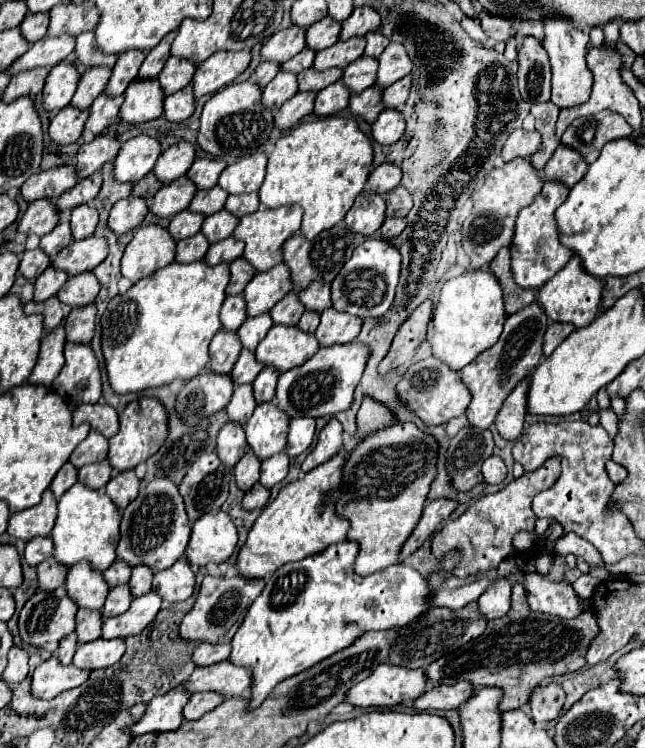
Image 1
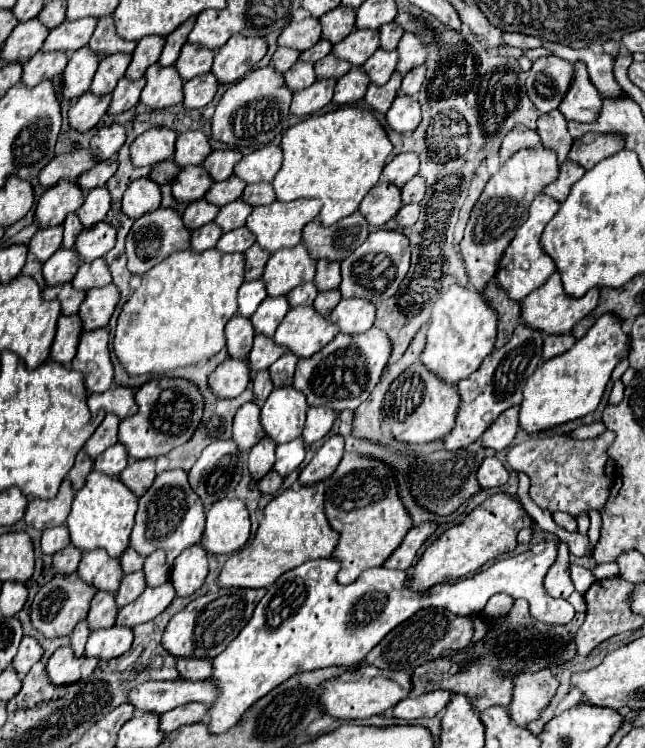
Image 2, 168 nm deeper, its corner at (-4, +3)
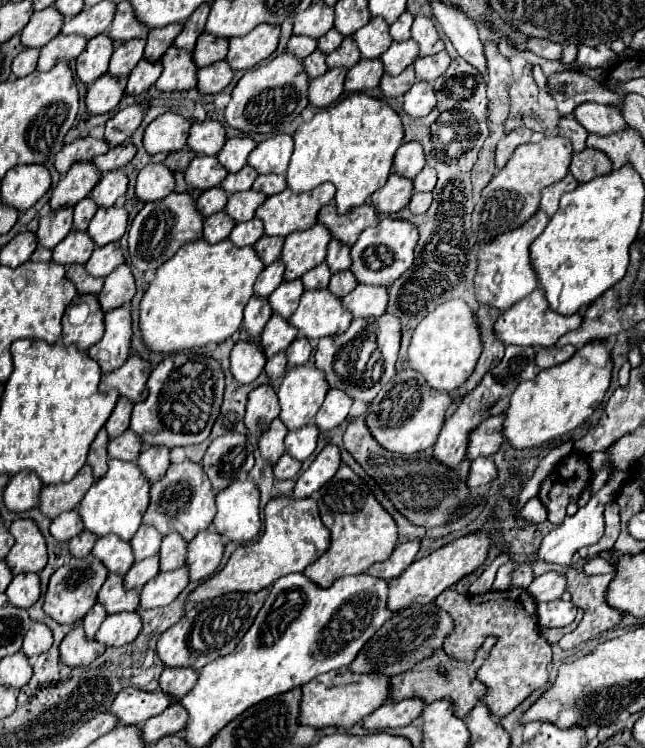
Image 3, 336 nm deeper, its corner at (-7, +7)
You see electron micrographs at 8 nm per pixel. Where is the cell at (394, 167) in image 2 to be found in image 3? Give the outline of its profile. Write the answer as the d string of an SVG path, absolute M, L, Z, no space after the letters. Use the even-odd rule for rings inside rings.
M405 142L399 146L395 152L393 160L393 172L405 176L405 178L415 178L425 166L425 154L421 144L417 142Z

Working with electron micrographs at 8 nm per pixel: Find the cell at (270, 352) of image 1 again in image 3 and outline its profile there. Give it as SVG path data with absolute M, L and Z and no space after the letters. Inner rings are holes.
M329 290L303 292L299 308L289 318L289 324L297 328L307 340L319 340L323 336L341 336L349 324L351 314L341 306L341 300Z

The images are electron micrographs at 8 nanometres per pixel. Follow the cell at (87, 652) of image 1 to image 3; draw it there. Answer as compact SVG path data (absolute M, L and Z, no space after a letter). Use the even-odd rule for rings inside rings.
M137 612L109 614L95 634L95 640L105 646L123 646L133 642L141 632L141 618Z

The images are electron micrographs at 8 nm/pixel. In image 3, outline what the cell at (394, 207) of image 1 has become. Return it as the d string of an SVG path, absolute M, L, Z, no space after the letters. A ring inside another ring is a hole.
M425 166L415 178L413 178L413 192L431 192L437 182L437 172L429 166Z

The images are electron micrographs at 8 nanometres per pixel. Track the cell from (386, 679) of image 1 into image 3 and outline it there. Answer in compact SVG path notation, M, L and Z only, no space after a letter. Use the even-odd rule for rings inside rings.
M349 668L331 670L327 674L315 676L309 684L303 686L301 700L301 724L309 724L313 728L325 726L353 726L373 710L383 706L389 700L389 676L381 674L355 674Z

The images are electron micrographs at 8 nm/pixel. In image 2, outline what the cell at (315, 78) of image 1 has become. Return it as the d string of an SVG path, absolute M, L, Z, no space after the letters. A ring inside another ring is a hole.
M328 54L326 58L322 58L322 60L318 60L316 64L314 64L314 68L316 68L316 76L318 76L318 80L320 78L342 78L344 74L348 74L348 70L352 68L352 64L350 62L346 62L346 60L338 60L338 58L334 58L332 54Z

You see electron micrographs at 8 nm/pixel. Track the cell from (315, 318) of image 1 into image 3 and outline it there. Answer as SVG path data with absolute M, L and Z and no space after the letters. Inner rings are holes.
M345 270L345 272L337 272L337 274L333 274L331 276L331 282L329 282L329 292L333 294L333 296L337 296L337 298L345 298L353 288L357 286L357 280L355 280L355 276L349 272L349 270Z

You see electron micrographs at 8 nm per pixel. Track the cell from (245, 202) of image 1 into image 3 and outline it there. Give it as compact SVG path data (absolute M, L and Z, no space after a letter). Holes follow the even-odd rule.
M279 174L257 176L257 180L253 182L253 190L255 190L255 192L261 192L261 194L265 194L265 196L279 194L279 192L285 190L285 188L287 188L285 176L279 176Z

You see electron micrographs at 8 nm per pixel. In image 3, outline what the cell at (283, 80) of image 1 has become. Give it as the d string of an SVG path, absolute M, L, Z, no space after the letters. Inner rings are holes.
M315 50L313 54L309 54L309 56L303 60L303 68L305 68L305 74L307 74L309 78L321 76L321 74L327 70L327 66L325 66L325 54L321 54L319 50Z

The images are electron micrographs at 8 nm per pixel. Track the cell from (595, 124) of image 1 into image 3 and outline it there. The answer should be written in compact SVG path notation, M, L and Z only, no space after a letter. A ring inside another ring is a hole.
M585 148L583 152L573 154L571 158L571 172L579 184L595 176L609 174L611 170L613 170L613 164L609 164L609 158L605 156L605 152L597 152L595 148Z

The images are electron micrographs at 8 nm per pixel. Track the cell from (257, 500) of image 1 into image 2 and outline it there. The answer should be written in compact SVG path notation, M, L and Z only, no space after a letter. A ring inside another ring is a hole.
M272 470L258 482L258 488L260 488L262 494L274 494L282 486L282 482L284 482L284 478L278 472Z

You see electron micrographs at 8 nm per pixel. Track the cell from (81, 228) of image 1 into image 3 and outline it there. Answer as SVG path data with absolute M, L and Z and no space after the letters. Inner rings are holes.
M113 170L105 172L101 180L95 184L91 190L89 198L99 206L99 208L111 208L121 196L125 196L127 190L127 176L123 170Z

